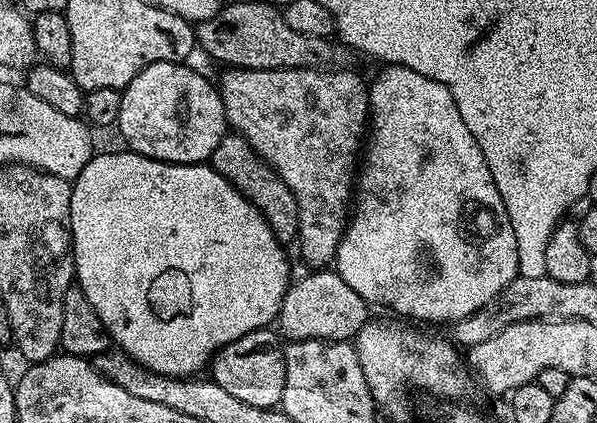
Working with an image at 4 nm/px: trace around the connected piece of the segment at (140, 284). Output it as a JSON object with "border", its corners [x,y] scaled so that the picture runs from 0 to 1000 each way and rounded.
{"border":[[[211,359],[213,364],[169,364],[161,362],[152,383],[142,388],[142,397],[122,428],[119,442],[119,570],[126,593],[126,655],[134,686],[142,690],[142,700],[149,709],[149,719],[156,719],[156,728],[162,738],[162,747],[169,747],[169,757],[176,766],[179,787],[186,792],[186,806],[198,825],[208,827],[216,844],[229,851],[236,861],[243,861],[243,870],[250,870],[256,879],[270,879],[276,889],[296,889],[298,894],[318,894],[332,887],[333,875],[348,863],[353,849],[360,844],[365,827],[377,813],[384,813],[390,804],[397,804],[404,794],[410,794],[425,780],[437,780],[452,773],[456,764],[467,749],[467,730],[471,728],[471,709],[477,700],[484,669],[489,664],[487,629],[481,622],[481,600],[476,574],[462,567],[457,548],[451,539],[451,530],[444,520],[444,511],[437,511],[437,501],[430,501],[430,492],[424,492],[424,482],[410,463],[404,463],[404,454],[387,430],[380,430],[374,418],[355,402],[352,390],[328,388],[325,392],[298,392],[295,383],[265,383],[255,374],[245,374],[224,359]]]}

